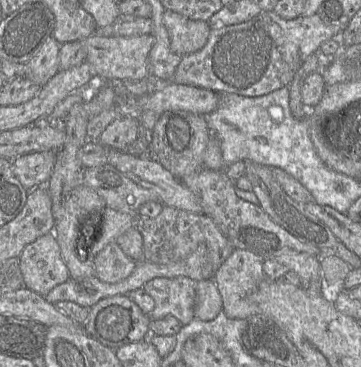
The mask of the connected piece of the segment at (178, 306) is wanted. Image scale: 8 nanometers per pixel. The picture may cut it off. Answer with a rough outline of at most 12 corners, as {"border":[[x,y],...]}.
{"border":[[155,278],[142,289],[155,307],[148,315],[194,318],[196,281]]}

